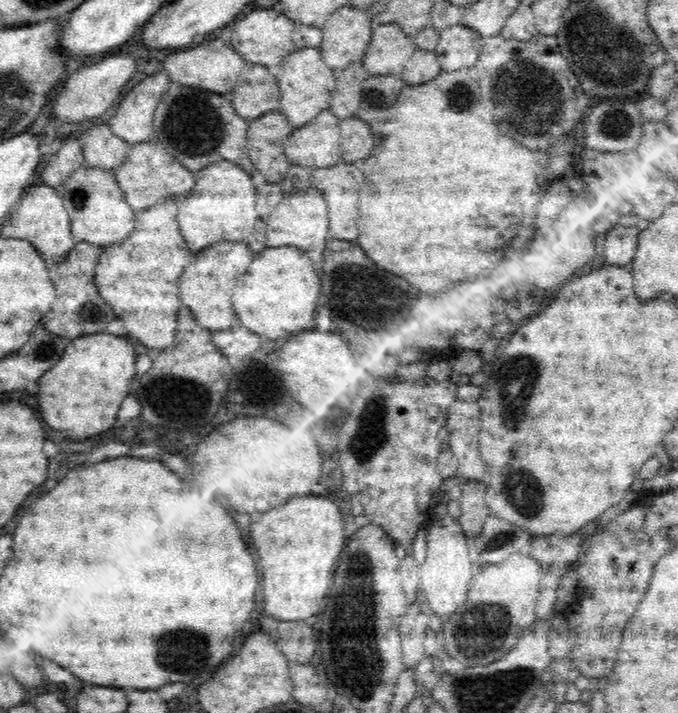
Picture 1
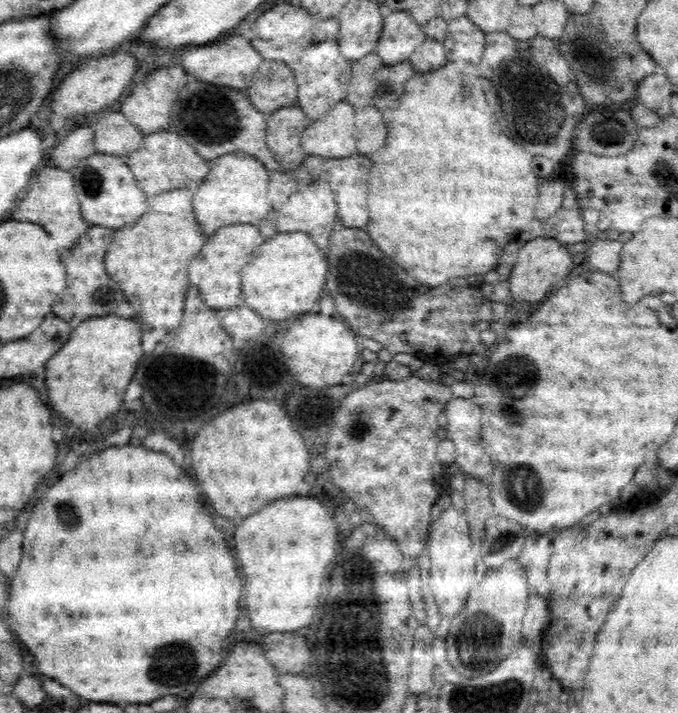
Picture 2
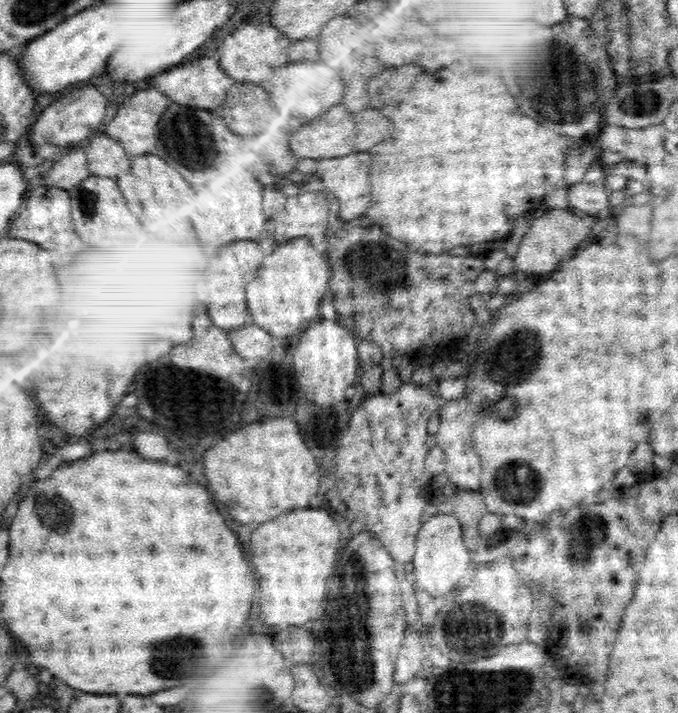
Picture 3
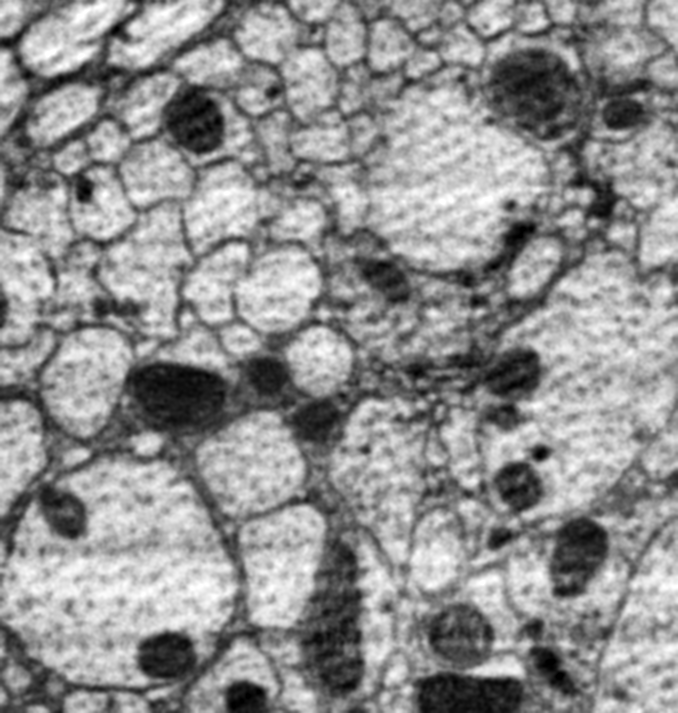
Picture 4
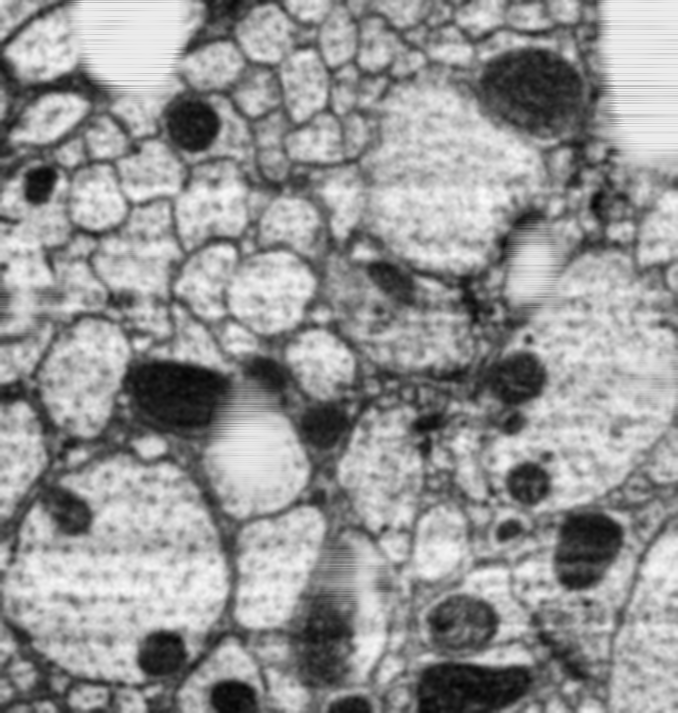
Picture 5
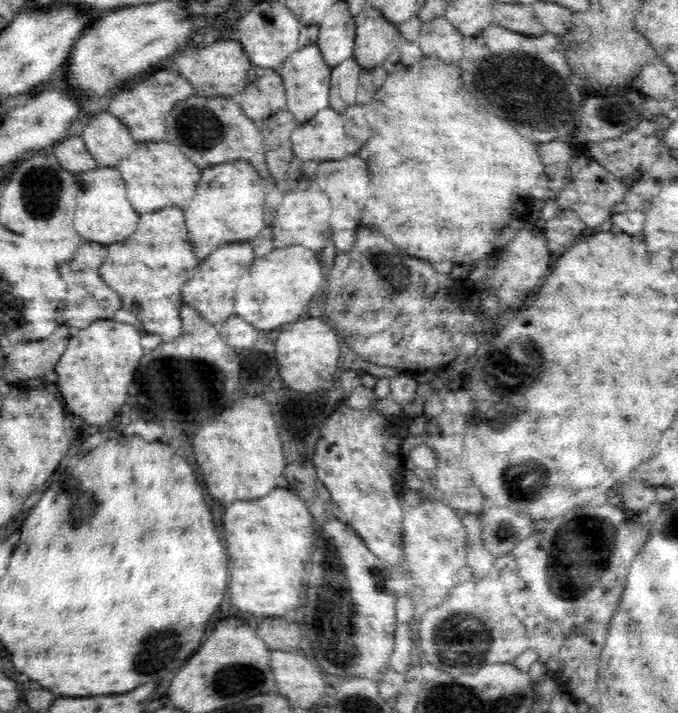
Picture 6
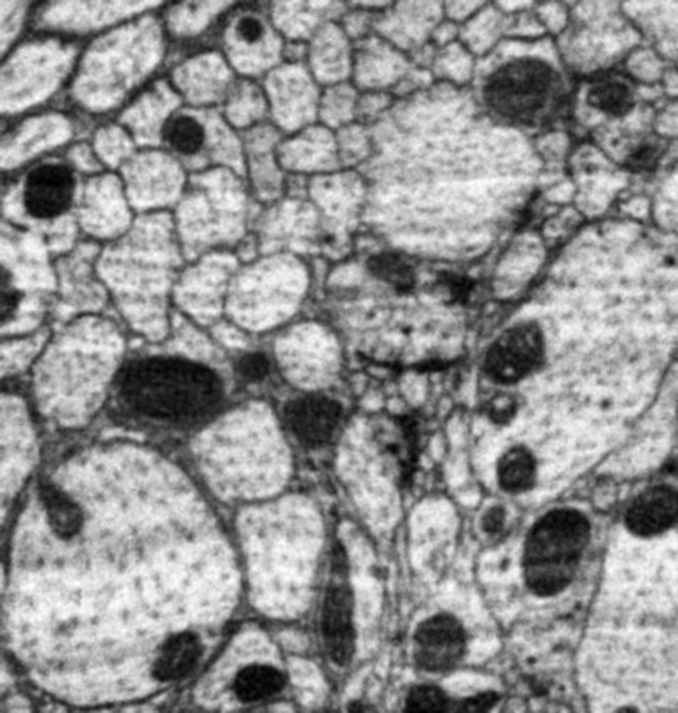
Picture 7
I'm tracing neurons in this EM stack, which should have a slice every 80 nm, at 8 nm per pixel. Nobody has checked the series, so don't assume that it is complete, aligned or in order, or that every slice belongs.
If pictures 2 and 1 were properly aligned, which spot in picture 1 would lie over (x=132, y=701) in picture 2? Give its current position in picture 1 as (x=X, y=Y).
(x=135, y=685)

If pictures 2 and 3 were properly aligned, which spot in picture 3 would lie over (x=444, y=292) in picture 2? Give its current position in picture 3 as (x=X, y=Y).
(x=446, y=262)

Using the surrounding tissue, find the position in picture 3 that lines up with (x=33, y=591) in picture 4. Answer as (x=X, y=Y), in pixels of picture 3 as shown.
(x=34, y=594)

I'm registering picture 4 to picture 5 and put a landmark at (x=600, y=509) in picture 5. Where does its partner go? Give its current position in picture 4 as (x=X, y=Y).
(x=590, y=510)

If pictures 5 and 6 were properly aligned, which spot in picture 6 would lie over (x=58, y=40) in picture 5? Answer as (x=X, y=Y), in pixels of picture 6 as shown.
(x=54, y=31)

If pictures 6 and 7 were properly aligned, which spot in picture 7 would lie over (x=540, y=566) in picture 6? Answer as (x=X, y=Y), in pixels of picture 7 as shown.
(x=521, y=562)

